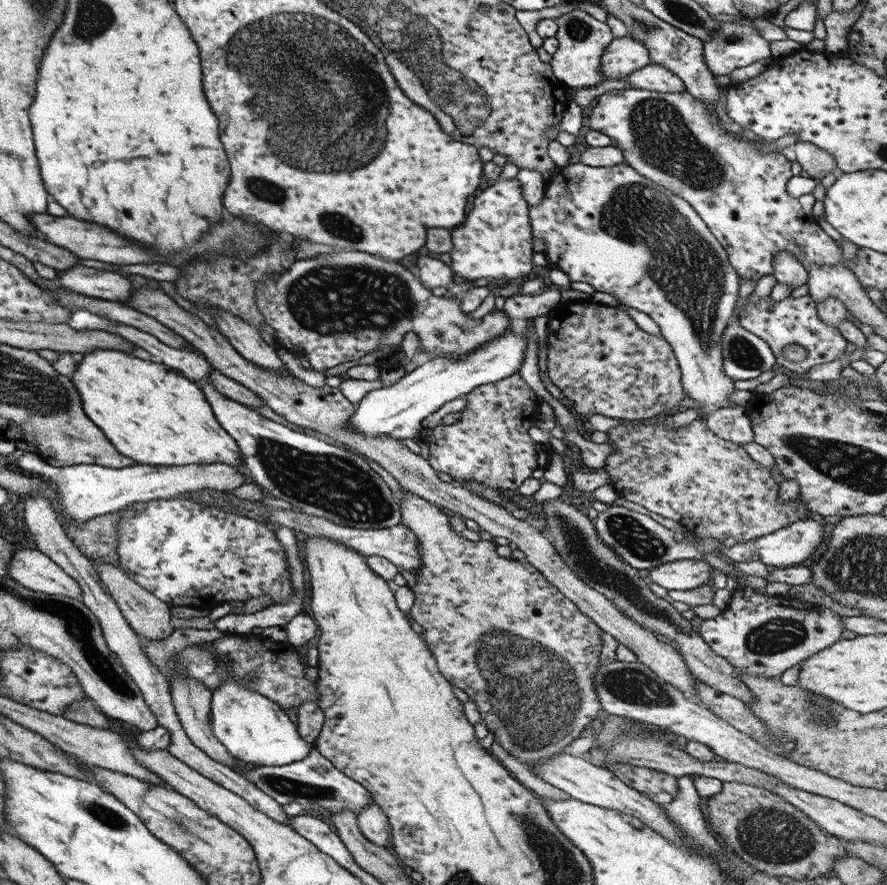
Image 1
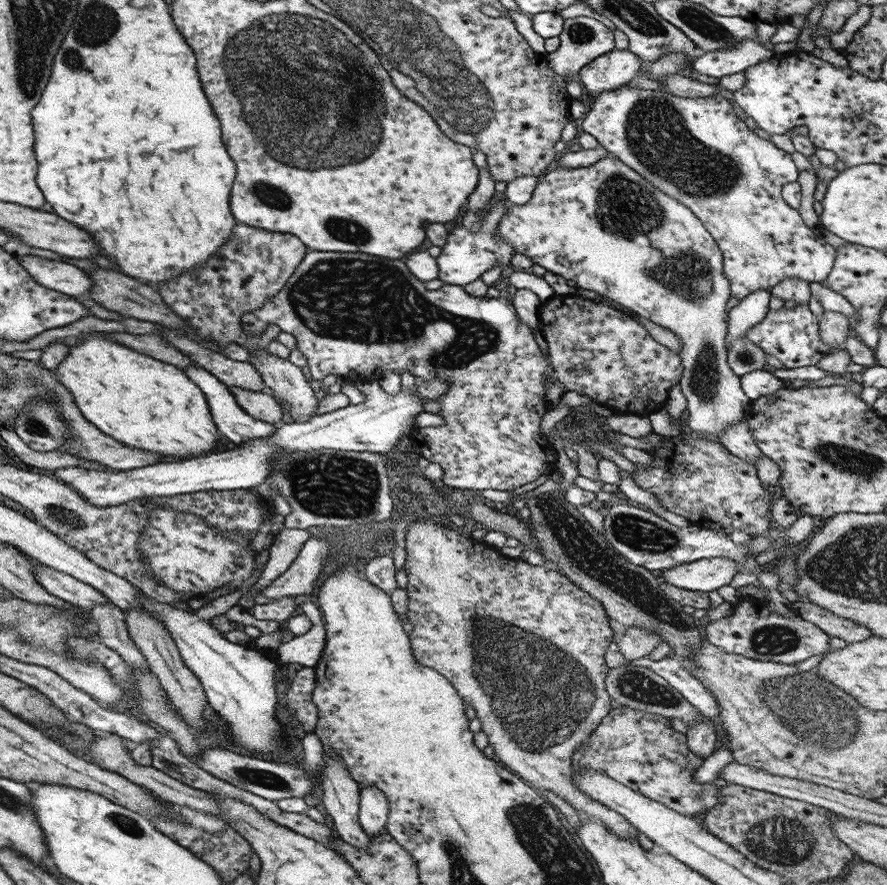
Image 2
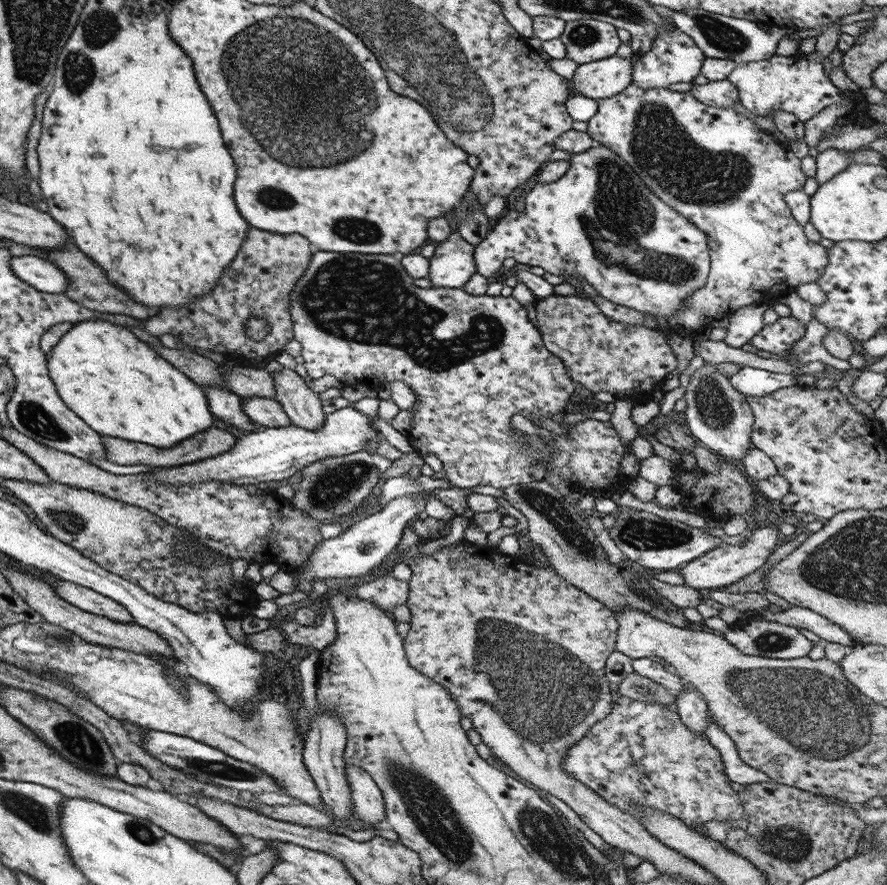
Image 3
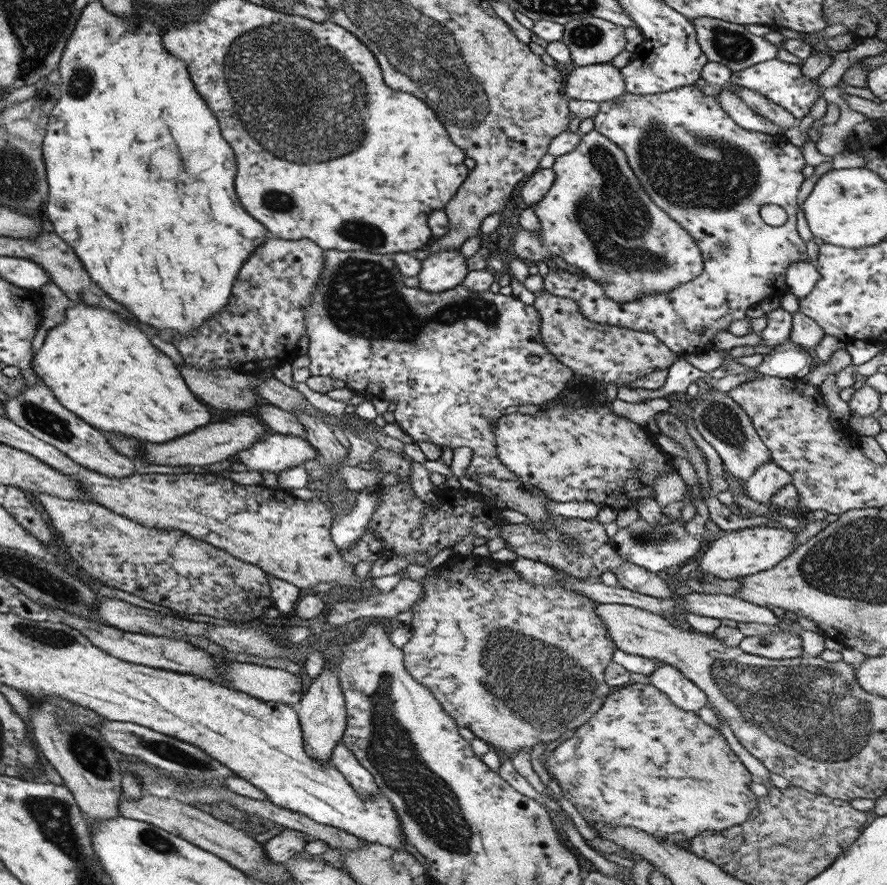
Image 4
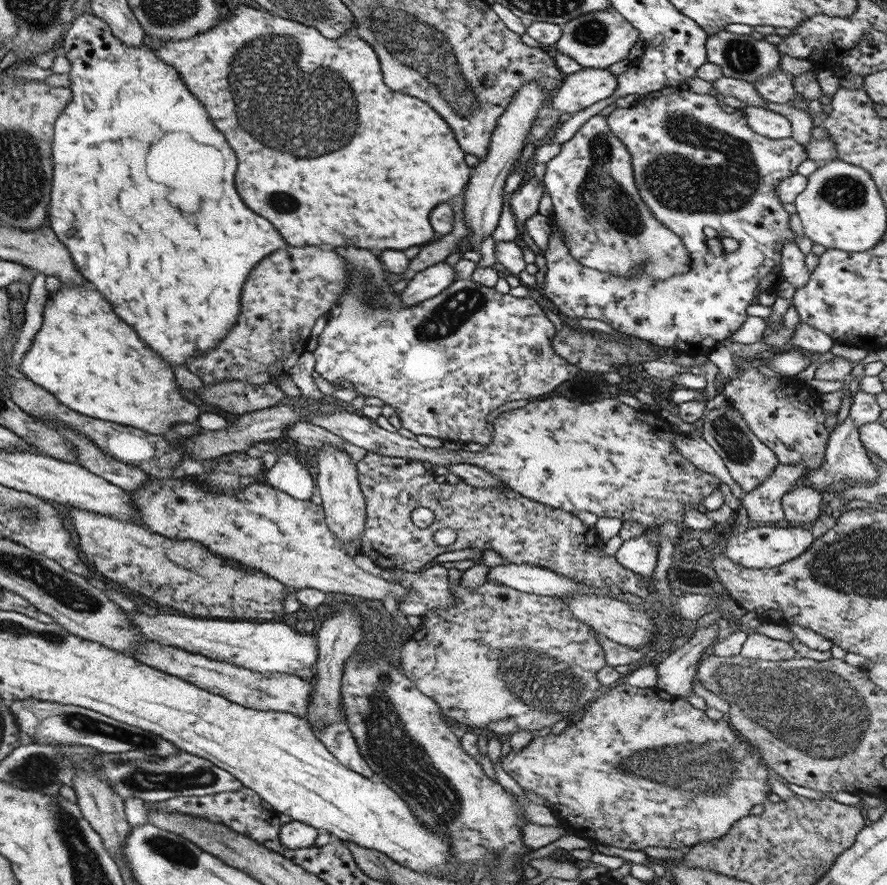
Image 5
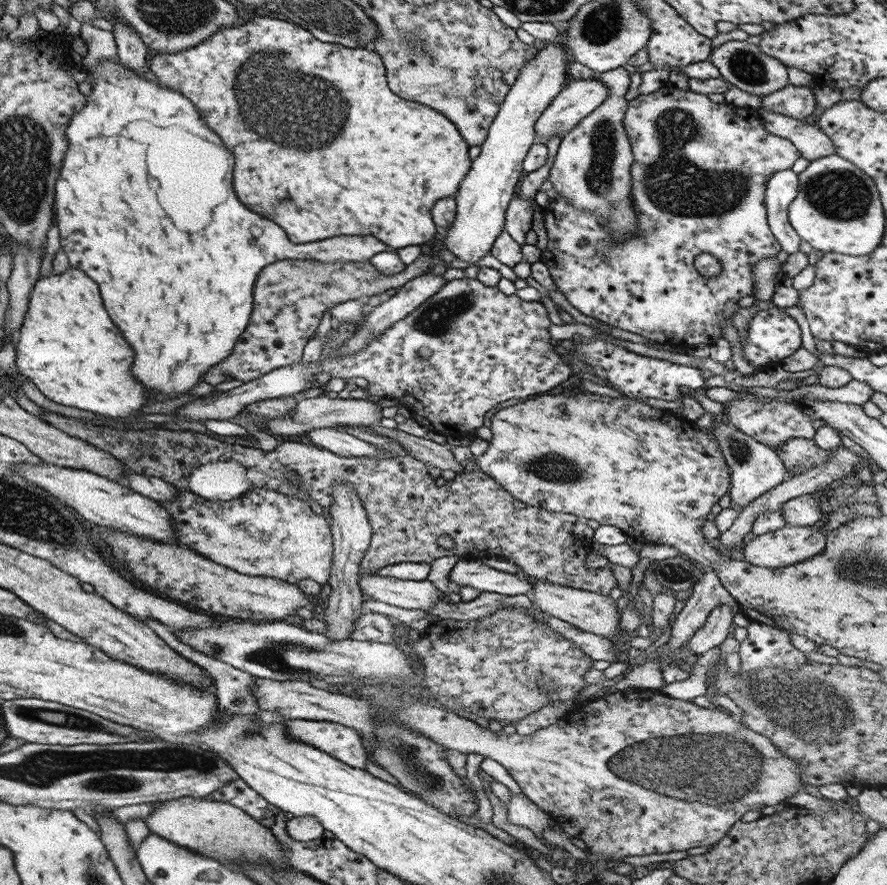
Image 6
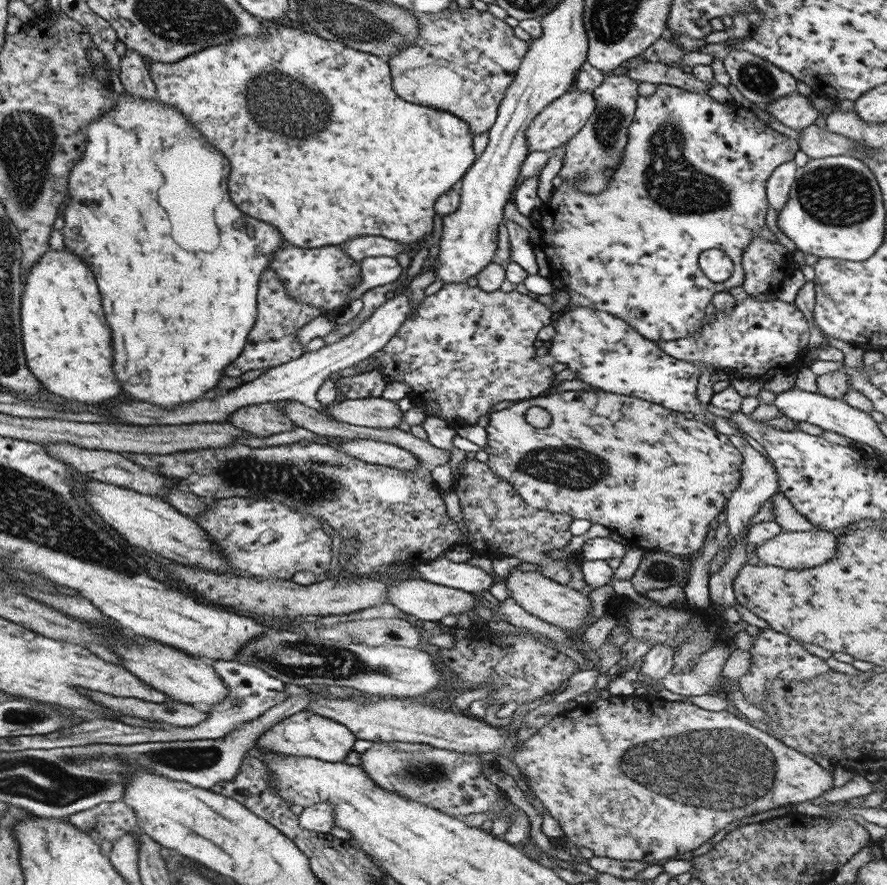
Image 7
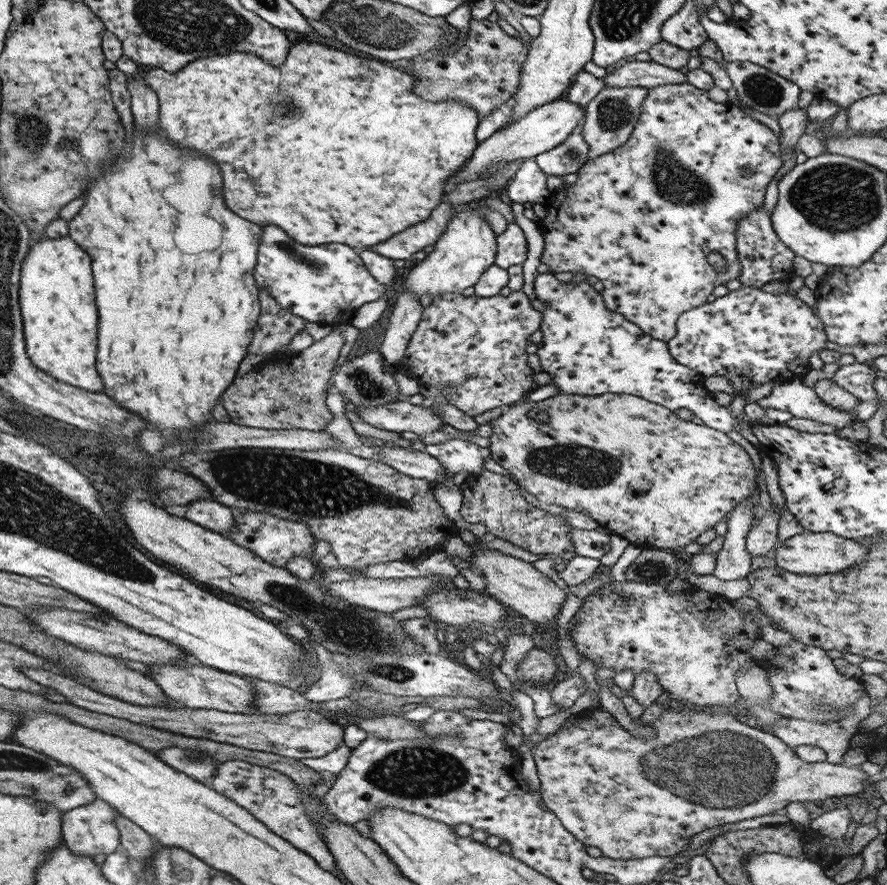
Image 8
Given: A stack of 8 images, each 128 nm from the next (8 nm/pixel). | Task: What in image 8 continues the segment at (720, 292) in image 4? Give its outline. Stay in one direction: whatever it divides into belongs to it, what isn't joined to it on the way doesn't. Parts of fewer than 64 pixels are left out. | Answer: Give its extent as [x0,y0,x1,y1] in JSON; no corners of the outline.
[537,84,783,343]

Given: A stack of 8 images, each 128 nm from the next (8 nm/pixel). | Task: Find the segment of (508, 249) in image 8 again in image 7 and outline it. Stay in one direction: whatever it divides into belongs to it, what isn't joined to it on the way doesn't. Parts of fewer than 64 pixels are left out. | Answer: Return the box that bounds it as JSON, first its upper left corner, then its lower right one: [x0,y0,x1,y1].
[504,220,537,275]

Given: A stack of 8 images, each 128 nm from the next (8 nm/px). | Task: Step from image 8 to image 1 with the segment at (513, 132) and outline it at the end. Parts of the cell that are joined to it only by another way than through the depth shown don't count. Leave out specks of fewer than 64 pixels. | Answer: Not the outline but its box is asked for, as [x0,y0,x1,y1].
[601,36,649,80]

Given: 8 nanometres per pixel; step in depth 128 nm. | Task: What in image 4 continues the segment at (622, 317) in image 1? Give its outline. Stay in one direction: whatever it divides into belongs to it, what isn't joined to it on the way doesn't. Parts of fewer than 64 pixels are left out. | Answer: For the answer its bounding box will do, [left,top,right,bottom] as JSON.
[532,291,678,386]

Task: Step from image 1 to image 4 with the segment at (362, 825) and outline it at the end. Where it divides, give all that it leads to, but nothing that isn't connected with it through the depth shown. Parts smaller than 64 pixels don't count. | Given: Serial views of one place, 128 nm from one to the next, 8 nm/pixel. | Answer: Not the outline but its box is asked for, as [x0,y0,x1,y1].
[330,739,379,800]

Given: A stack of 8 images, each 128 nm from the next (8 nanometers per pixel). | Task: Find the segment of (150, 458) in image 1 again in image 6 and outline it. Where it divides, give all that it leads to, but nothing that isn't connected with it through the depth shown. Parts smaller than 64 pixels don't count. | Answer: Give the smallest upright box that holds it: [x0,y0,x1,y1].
[15,266,147,419]

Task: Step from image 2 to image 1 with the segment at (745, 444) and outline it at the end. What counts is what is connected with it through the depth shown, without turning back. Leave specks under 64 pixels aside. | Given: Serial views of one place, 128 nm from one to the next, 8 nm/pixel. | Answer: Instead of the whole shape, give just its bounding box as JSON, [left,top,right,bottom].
[704,406,753,446]

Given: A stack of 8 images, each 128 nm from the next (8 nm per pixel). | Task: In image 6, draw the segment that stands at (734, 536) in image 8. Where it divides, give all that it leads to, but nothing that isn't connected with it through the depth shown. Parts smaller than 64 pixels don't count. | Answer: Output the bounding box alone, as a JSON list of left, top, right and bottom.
[685,416,787,656]

